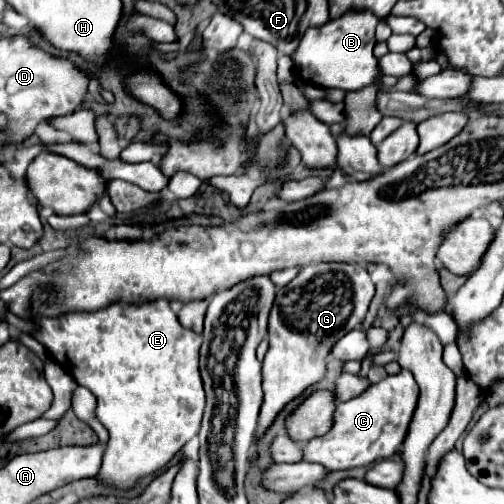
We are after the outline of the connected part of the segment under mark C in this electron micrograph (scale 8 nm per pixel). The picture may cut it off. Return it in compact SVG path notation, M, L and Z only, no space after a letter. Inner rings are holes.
M400 370L400 374L388 376L382 382L372 384L358 398L338 404L332 430L304 444L304 460L320 462L328 470L348 470L394 456L406 438L416 402L418 386L408 370Z

